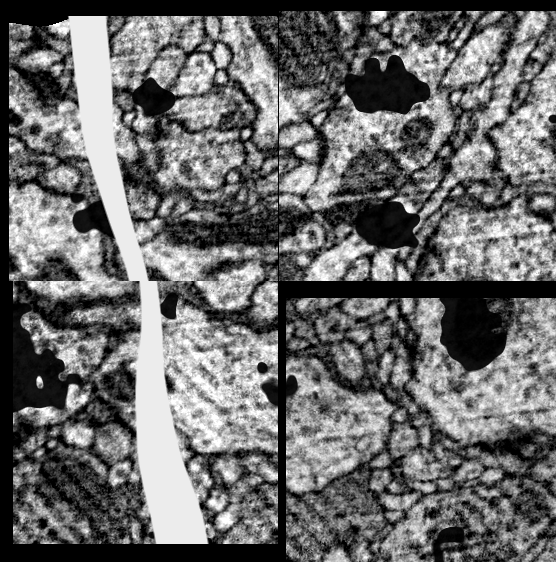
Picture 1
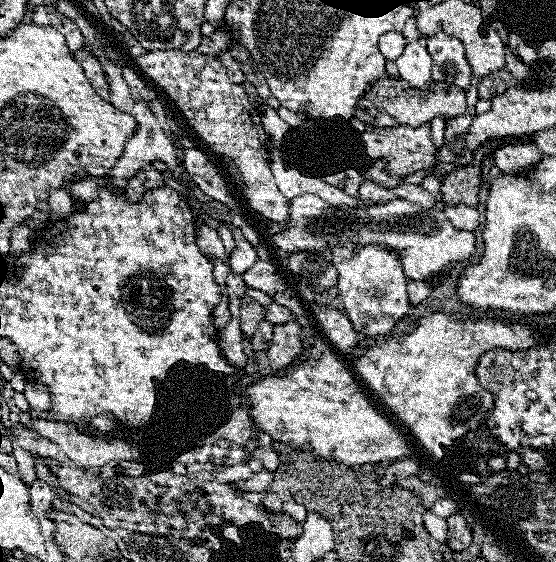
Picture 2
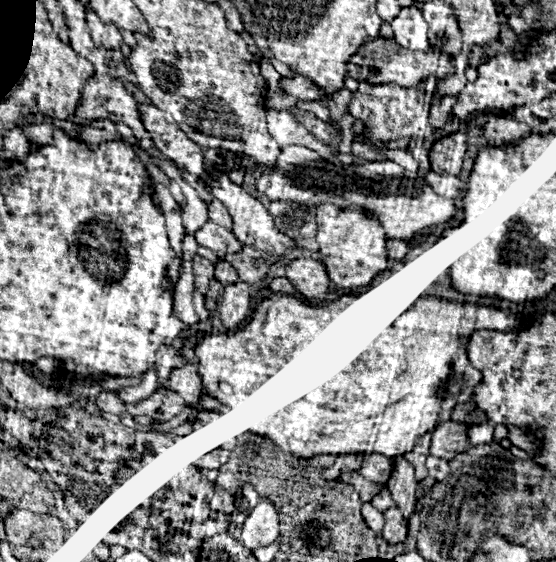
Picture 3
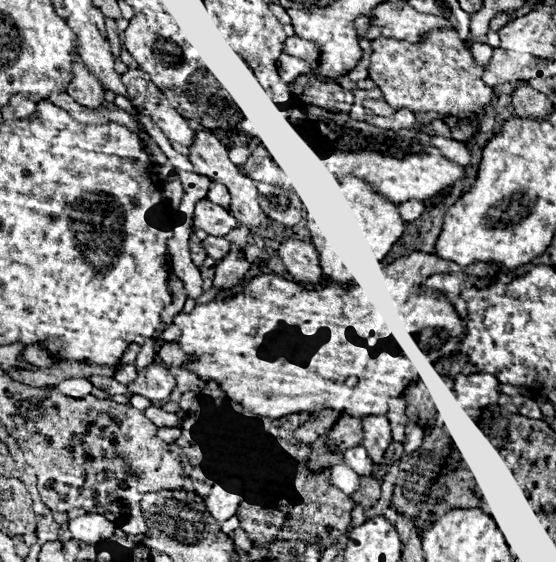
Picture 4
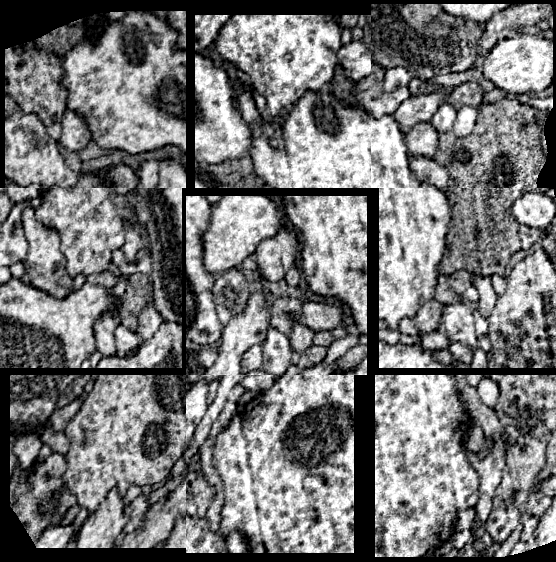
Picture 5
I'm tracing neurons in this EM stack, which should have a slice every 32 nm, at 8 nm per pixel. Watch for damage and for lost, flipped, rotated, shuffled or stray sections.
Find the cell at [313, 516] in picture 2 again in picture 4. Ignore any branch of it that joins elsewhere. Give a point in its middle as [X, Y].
[224, 498]

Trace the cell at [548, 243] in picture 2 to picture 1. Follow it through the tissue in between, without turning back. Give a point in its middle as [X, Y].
[34, 252]

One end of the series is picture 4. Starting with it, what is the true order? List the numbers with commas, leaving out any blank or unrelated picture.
4, 5, 1, 3, 2

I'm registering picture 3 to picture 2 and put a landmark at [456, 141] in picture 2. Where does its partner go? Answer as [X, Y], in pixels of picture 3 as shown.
[444, 108]

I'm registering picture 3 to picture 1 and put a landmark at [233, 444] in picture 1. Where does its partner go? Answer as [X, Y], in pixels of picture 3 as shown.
[368, 445]

